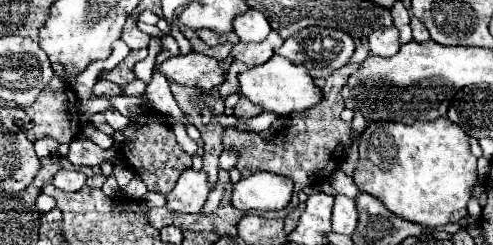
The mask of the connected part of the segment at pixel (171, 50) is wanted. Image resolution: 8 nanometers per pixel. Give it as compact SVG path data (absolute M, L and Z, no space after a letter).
M162 34L160 36L160 42L162 42L162 50L160 50L160 54L156 56L156 62L160 62L160 60L168 60L170 56L178 56L180 54L180 50L178 50L178 44L176 44L176 40L174 40L174 36L172 34Z

